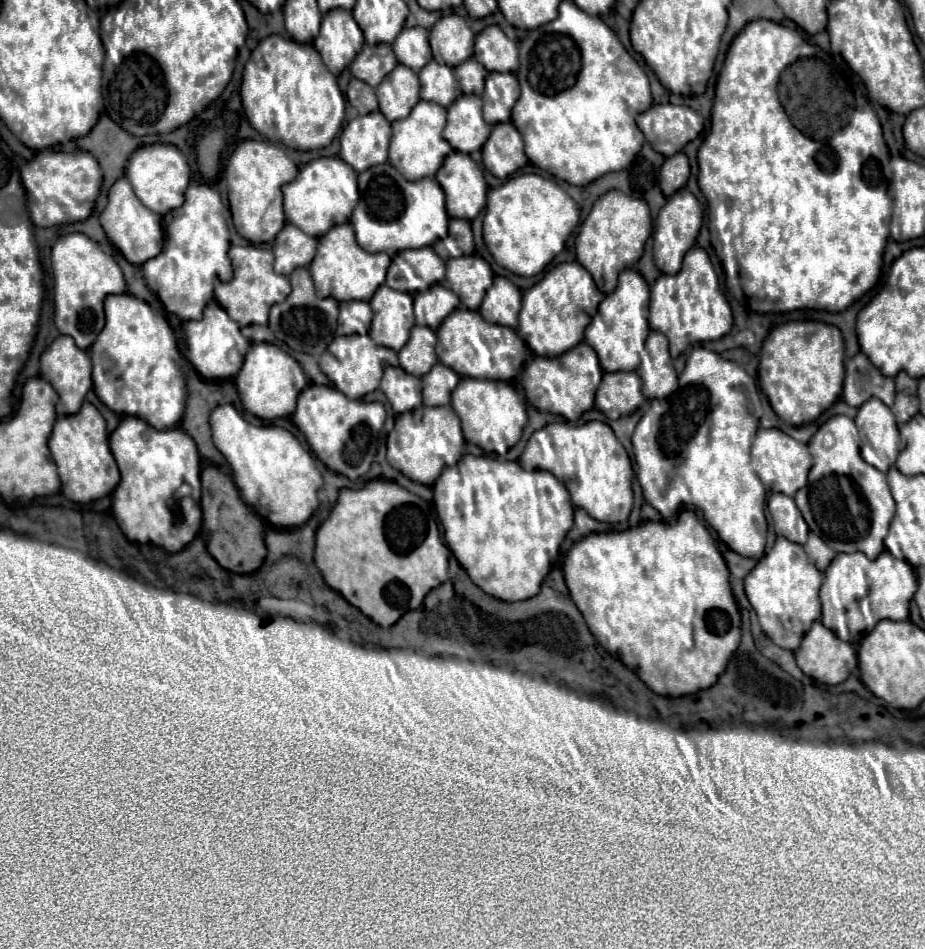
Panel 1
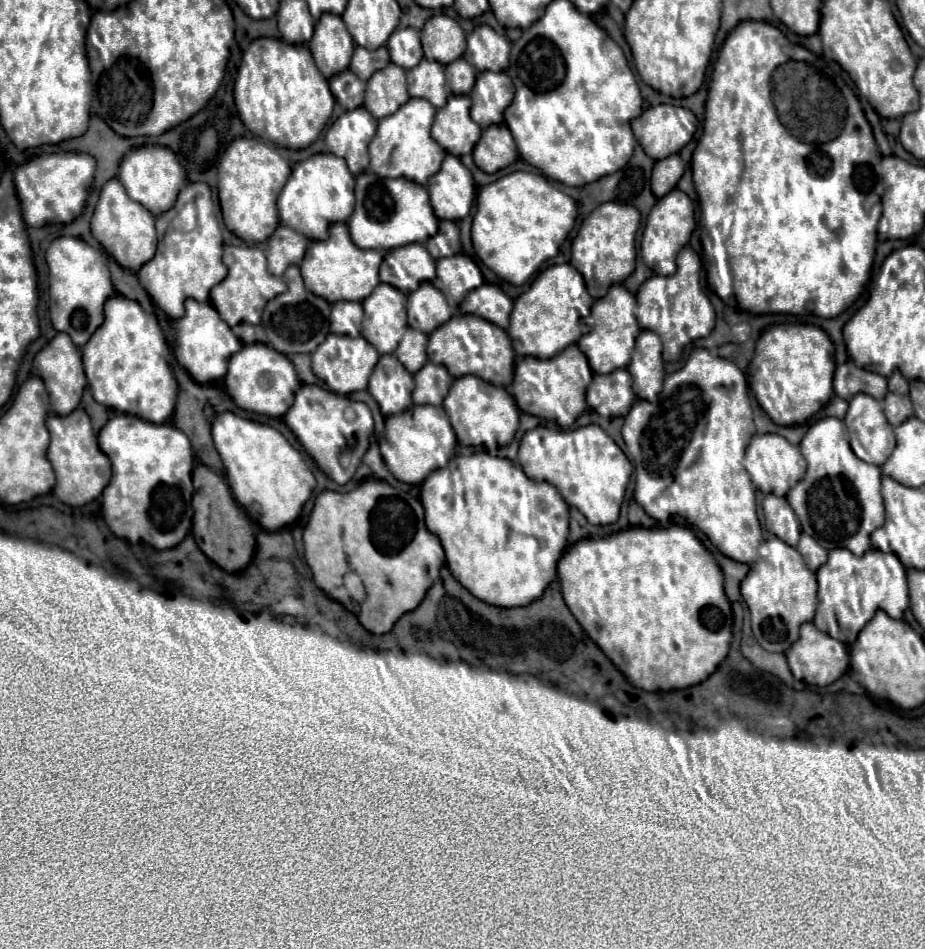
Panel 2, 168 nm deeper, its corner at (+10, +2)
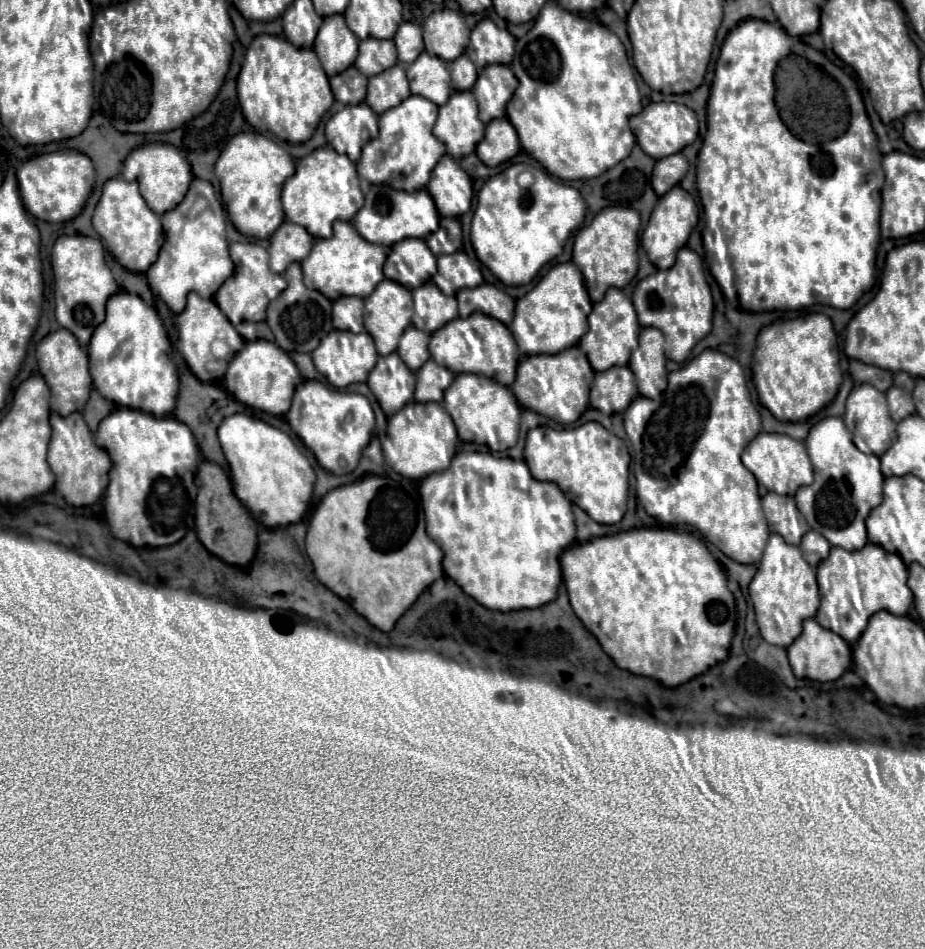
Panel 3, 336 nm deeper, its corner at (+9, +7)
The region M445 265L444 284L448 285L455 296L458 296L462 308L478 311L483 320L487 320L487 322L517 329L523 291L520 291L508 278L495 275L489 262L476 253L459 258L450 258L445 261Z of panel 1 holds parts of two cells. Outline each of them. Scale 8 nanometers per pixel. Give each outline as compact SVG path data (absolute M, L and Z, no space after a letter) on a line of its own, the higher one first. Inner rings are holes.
M476 253L445 261L444 284L460 299L462 308L477 311L491 288L495 273L489 262Z
M495 275L493 284L486 291L477 311L487 322L516 330L519 326L522 298L523 291L520 291L508 278Z

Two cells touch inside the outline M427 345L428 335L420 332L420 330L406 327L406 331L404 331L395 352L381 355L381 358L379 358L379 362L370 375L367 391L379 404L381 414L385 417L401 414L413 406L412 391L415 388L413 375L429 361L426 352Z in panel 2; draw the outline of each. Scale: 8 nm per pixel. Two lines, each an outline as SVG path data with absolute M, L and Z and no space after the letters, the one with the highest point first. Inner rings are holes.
M406 327L404 335L398 347L393 354L396 355L398 362L409 374L416 374L416 371L421 370L428 363L428 355L426 347L428 345L428 335L420 330L413 330Z
M395 354L381 355L370 375L367 391L379 404L385 417L401 414L413 406L412 391L415 380Z

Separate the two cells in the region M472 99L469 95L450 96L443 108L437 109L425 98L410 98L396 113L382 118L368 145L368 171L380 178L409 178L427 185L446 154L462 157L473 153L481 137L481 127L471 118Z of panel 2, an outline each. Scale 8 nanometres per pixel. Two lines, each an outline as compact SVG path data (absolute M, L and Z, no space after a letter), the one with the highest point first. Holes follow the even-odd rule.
M469 95L450 96L433 118L431 136L447 154L462 157L473 153L481 137L481 127L471 118Z
M410 98L396 113L382 118L372 141L368 145L368 171L380 178L409 178L417 184L427 185L446 156L446 150L431 136L433 118L437 108L425 98Z

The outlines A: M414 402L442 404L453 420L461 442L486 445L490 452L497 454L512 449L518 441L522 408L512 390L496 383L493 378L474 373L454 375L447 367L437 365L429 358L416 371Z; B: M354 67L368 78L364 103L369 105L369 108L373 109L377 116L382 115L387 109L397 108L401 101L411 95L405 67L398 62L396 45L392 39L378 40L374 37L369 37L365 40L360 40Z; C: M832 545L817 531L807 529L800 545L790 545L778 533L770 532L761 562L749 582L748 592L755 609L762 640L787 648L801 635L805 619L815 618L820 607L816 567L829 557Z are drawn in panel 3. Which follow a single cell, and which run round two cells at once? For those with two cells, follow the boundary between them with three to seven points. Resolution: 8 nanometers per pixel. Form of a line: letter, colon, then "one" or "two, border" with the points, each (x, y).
A: two, border (455, 375), (443, 393), (442, 403)
B: two, border (398, 64), (382, 70), (367, 77)
C: two, border (798, 545), (803, 558), (815, 570)

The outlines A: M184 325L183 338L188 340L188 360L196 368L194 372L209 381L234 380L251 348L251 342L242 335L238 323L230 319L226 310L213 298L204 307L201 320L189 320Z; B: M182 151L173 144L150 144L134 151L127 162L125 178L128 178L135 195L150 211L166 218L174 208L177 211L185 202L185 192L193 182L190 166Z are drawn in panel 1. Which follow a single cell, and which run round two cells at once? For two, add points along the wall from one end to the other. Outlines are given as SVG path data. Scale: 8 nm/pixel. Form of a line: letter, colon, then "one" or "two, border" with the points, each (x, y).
A: one
B: one

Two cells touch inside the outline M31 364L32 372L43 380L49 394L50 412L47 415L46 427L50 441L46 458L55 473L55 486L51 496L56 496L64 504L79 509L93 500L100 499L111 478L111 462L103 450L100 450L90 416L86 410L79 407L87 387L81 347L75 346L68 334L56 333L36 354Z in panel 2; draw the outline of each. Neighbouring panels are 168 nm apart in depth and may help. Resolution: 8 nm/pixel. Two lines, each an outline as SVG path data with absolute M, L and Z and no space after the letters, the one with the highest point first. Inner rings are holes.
M56 333L33 359L32 372L43 380L49 394L50 412L66 416L79 407L82 394L87 387L87 378L84 373L81 347L72 343L68 334Z
M77 407L66 416L49 412L46 427L50 437L46 458L55 473L55 486L51 496L56 496L68 506L76 506L76 509L100 499L111 478L111 462L103 450L100 450L97 433L93 430L86 410Z

